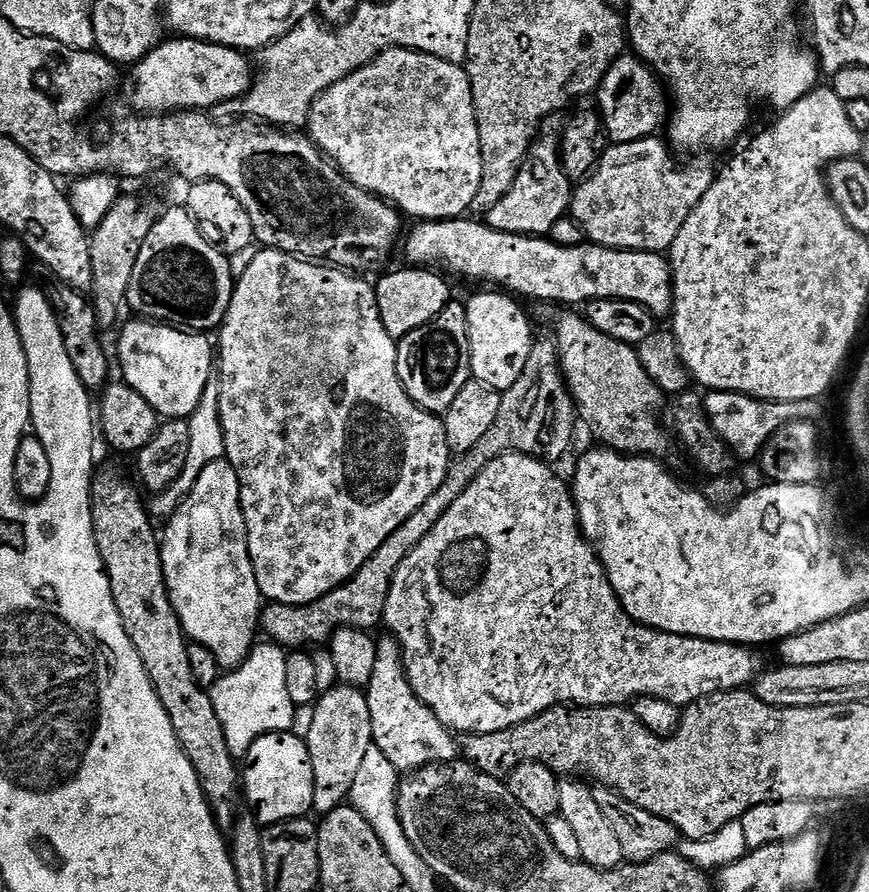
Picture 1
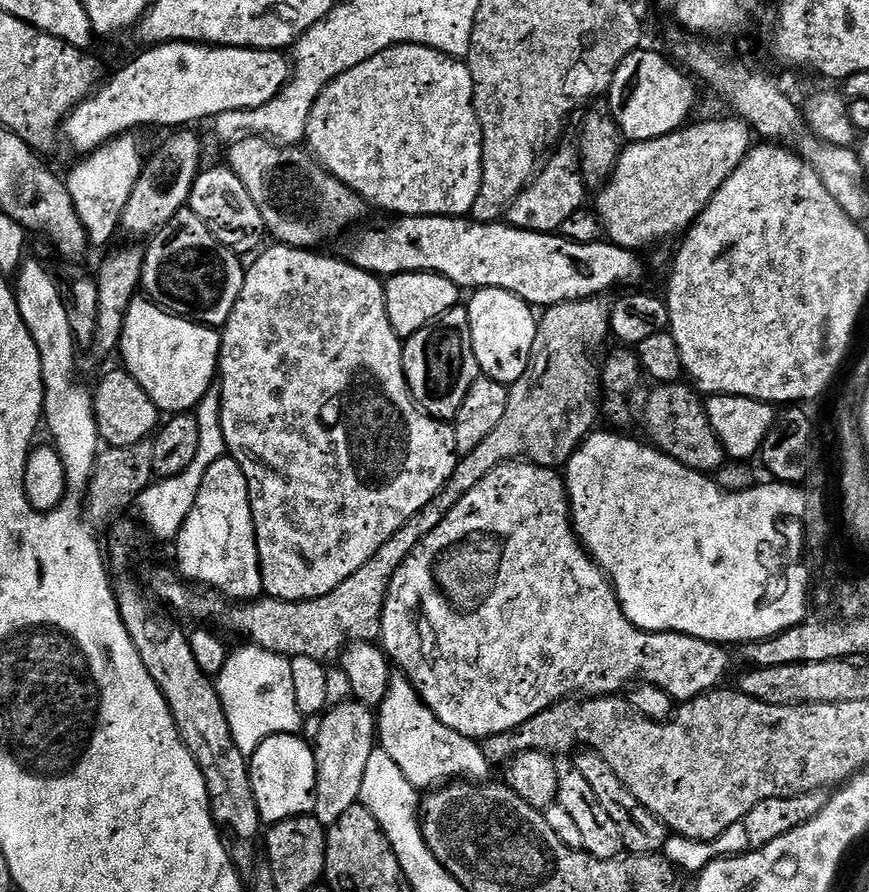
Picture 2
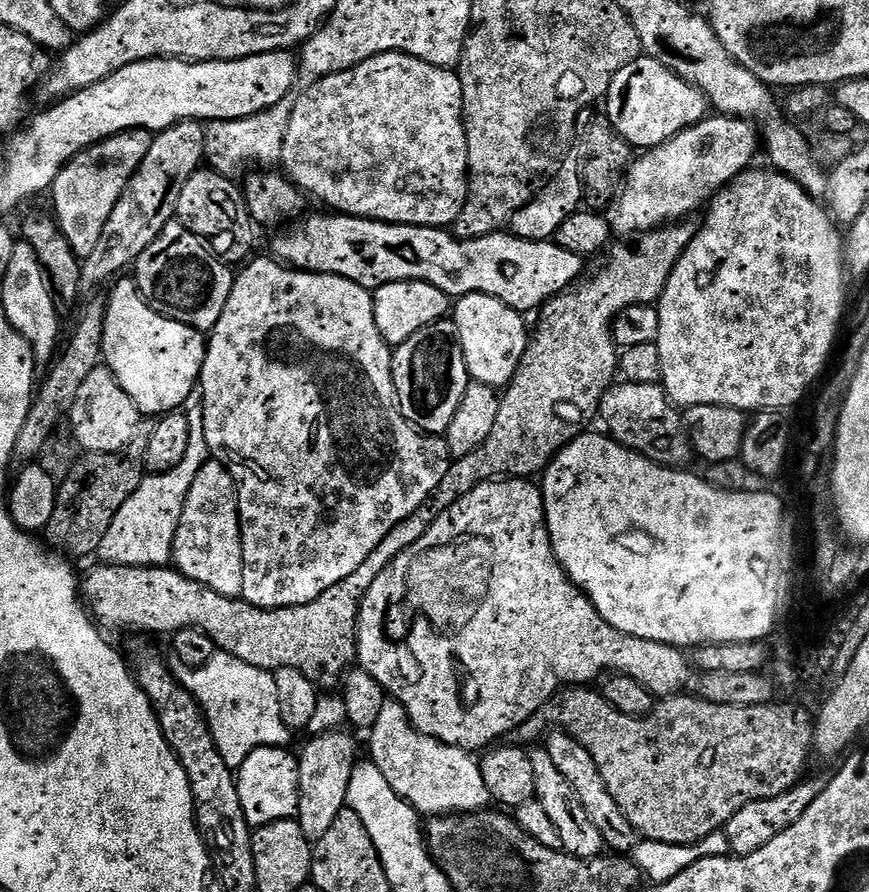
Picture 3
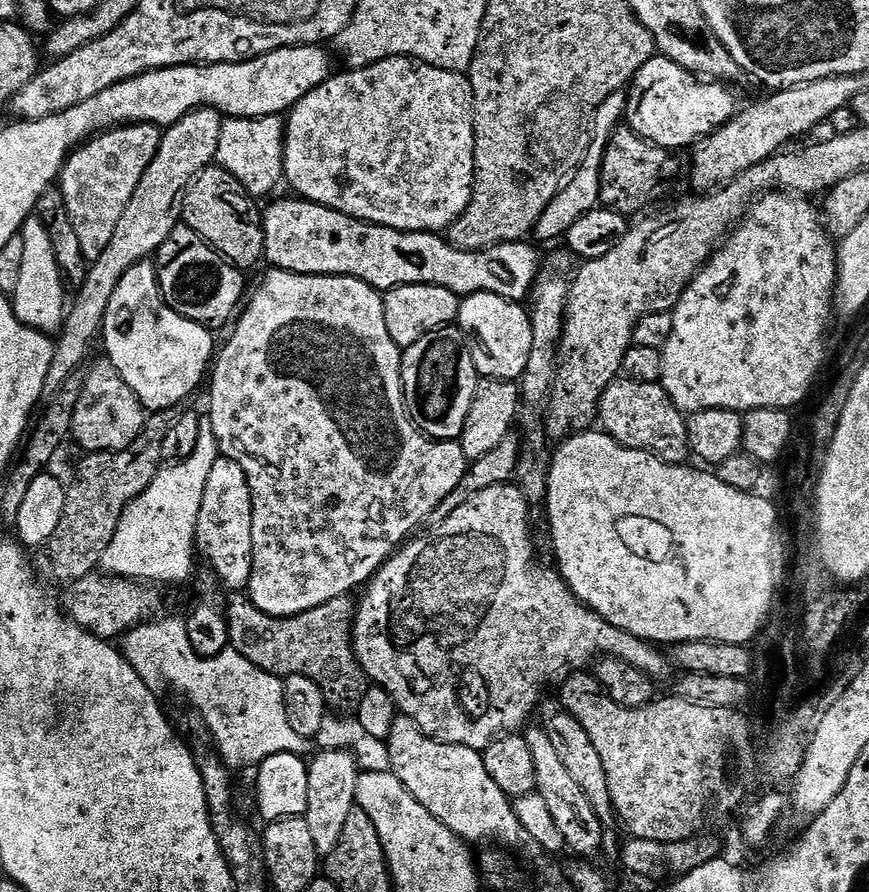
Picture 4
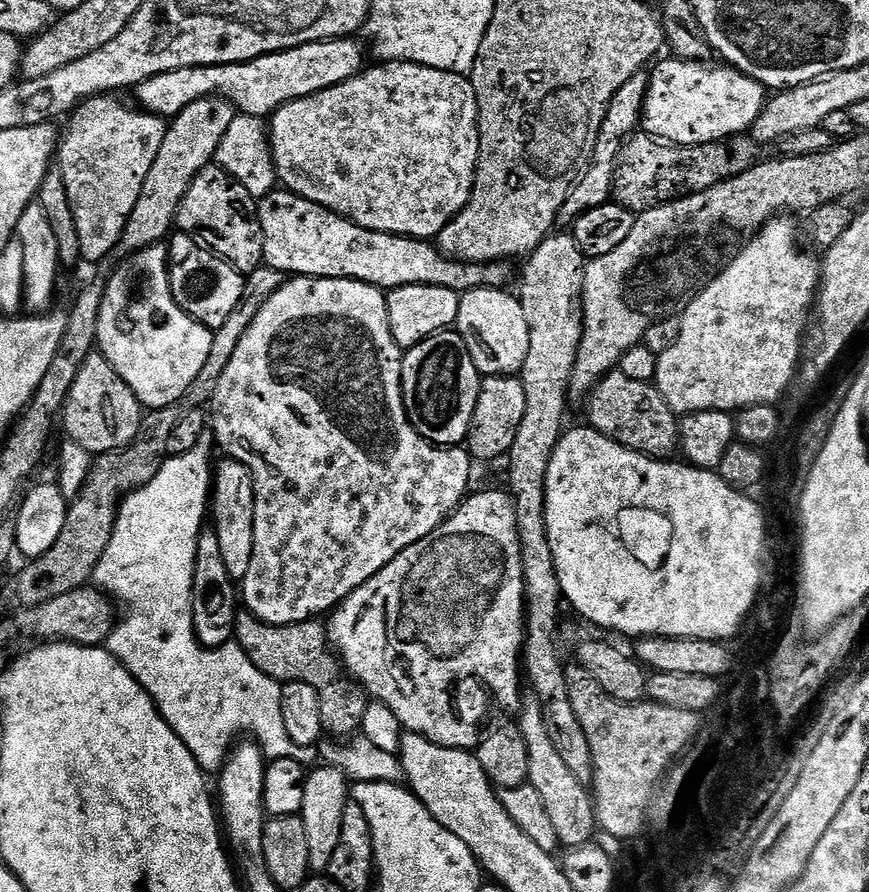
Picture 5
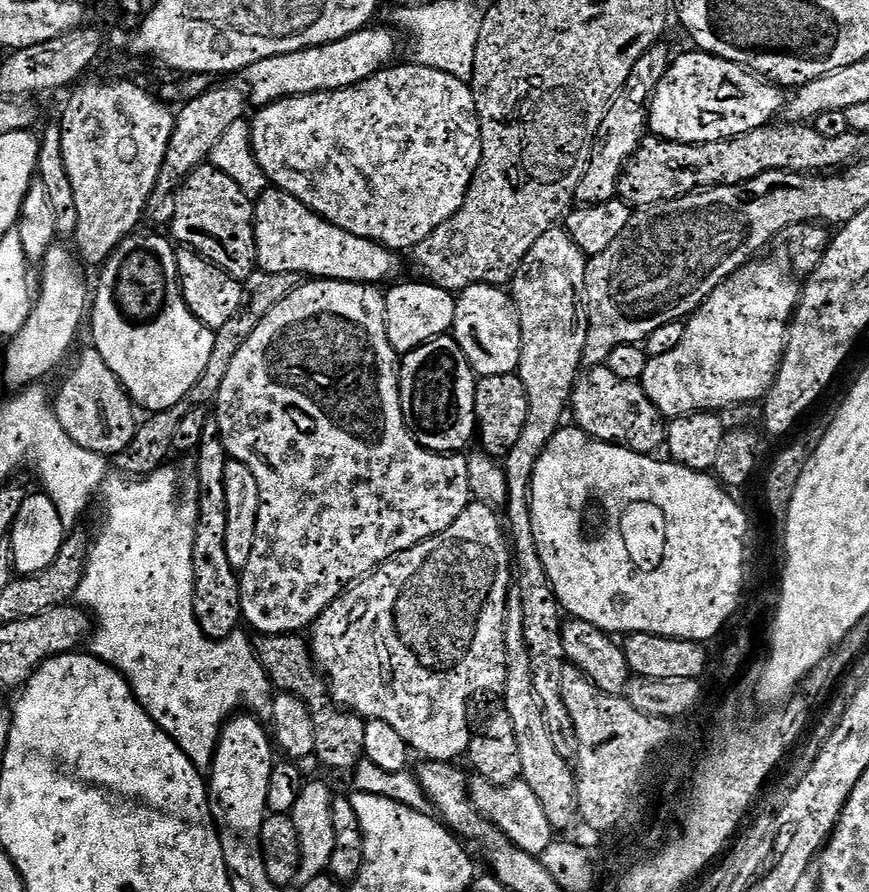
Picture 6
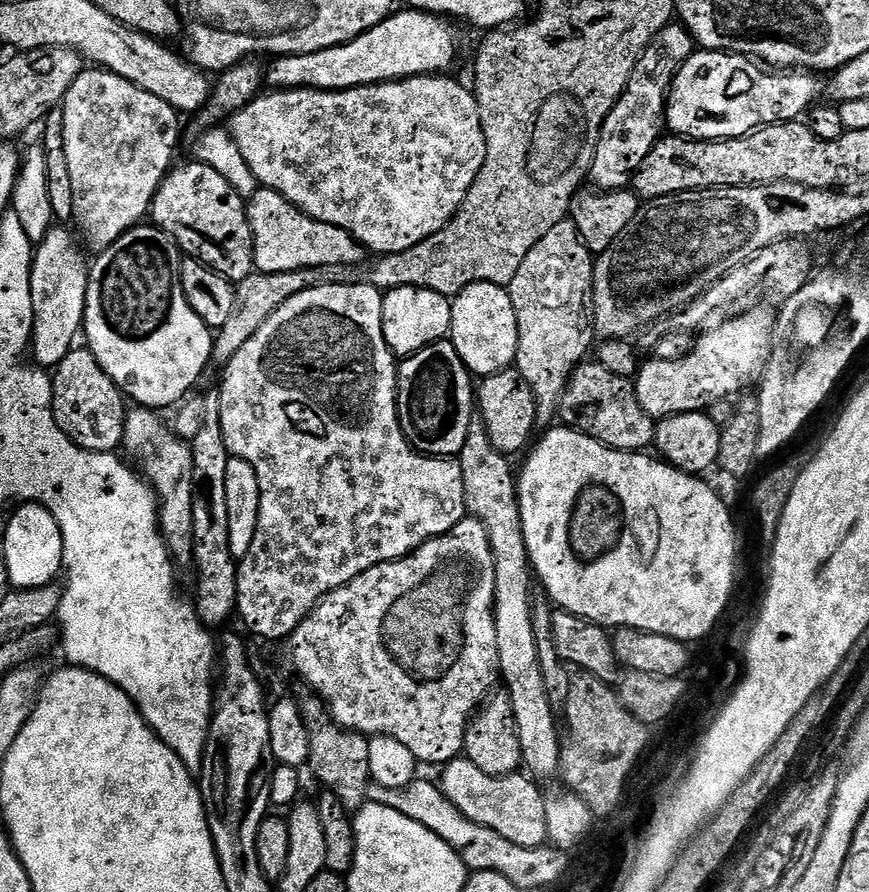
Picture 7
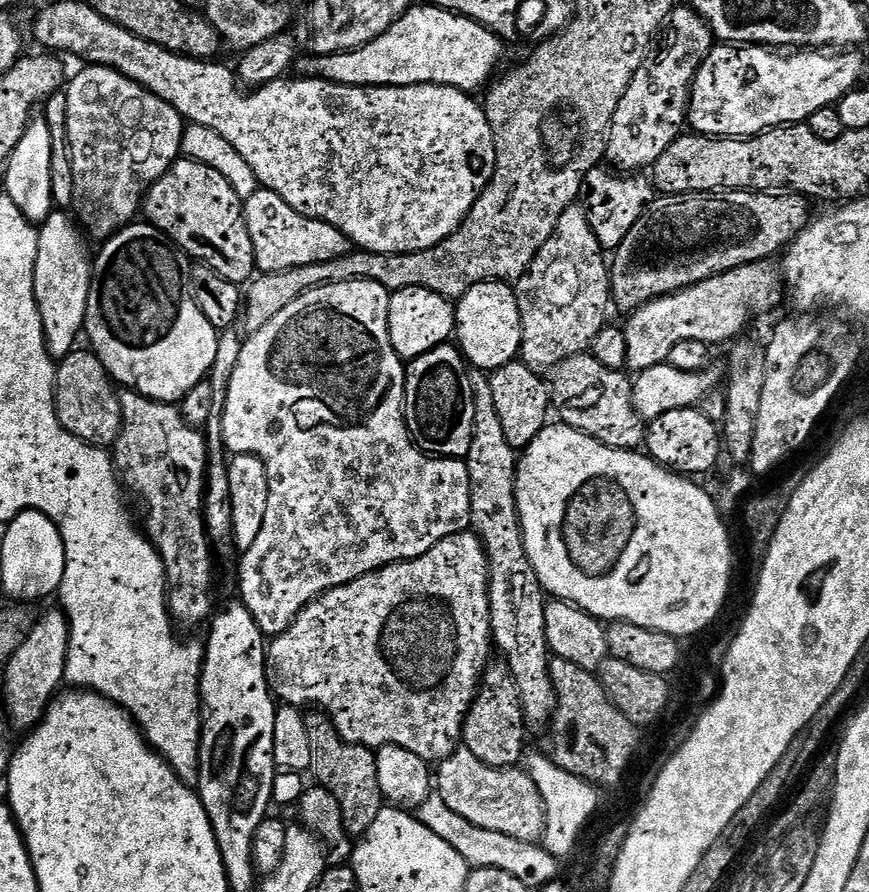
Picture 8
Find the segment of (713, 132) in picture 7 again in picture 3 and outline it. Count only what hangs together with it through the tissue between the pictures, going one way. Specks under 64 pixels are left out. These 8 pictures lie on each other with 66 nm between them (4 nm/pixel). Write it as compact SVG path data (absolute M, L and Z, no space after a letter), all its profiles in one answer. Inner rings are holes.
M655 55L644 56L631 65L628 93L624 96L624 109L620 112L619 131L633 149L647 150L672 140L682 130L694 126L709 115L710 100L703 87L677 74L675 67L663 64Z

